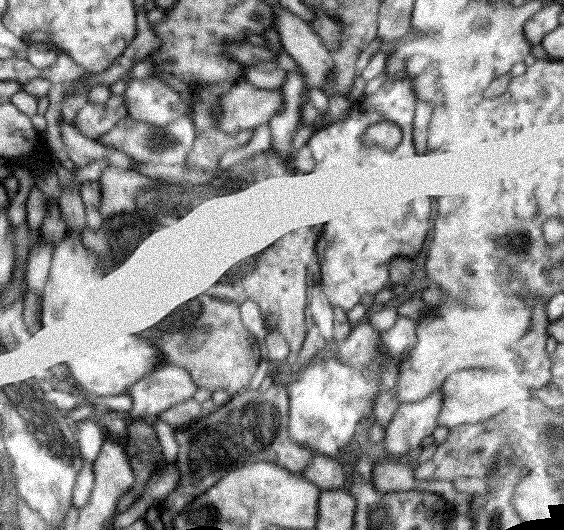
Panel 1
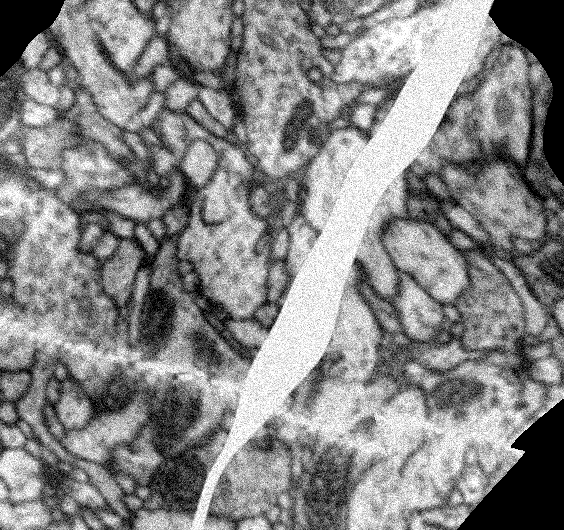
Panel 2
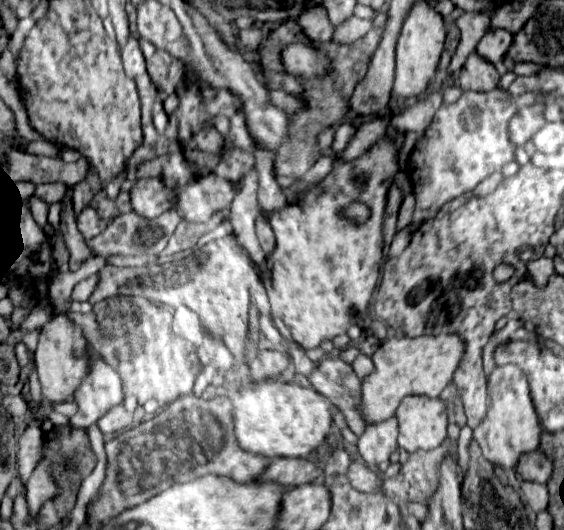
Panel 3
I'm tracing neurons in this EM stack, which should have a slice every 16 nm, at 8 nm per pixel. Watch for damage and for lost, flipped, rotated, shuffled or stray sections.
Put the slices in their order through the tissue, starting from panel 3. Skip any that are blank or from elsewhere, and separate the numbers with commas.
3, 1, 2

